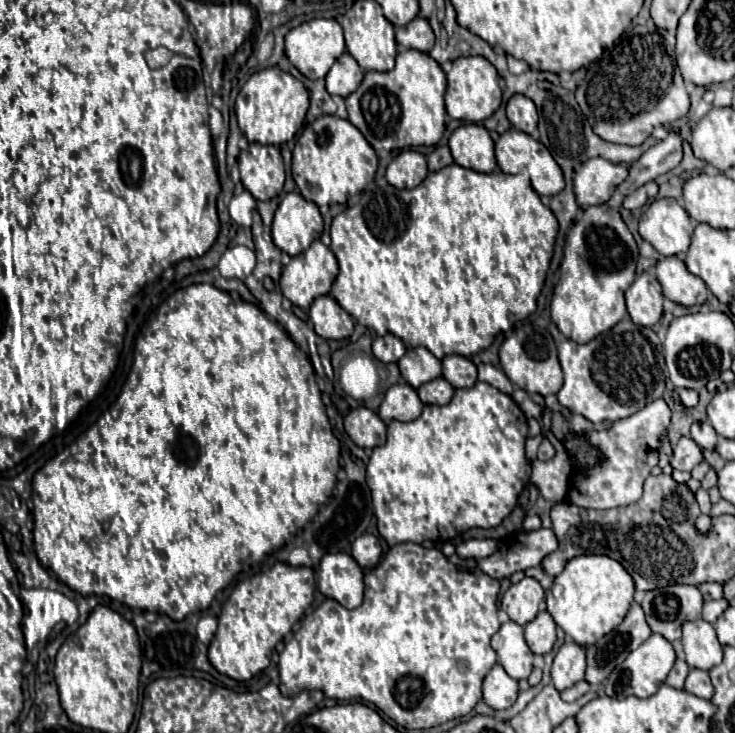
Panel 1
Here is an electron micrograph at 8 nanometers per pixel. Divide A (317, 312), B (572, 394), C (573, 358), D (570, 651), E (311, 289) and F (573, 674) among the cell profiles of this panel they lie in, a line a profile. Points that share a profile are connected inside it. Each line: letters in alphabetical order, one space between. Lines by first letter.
A
B C
D F
E

